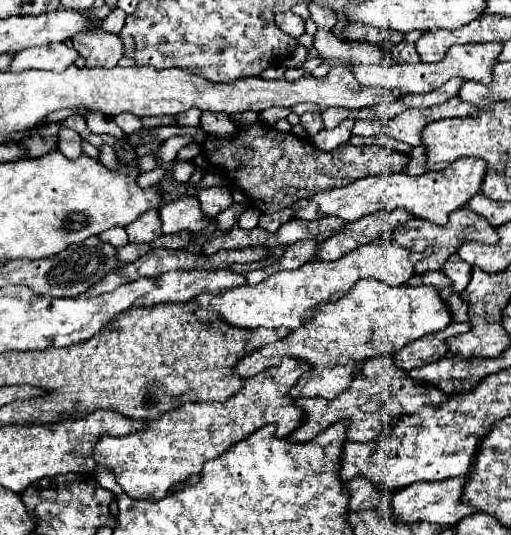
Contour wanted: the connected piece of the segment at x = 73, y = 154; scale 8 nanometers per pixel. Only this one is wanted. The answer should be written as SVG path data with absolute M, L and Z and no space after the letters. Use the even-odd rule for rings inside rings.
M60 129L58 131L58 149L68 159L76 159L82 153L80 143L82 143L82 139L80 139L80 135L76 131L72 131L72 129Z

